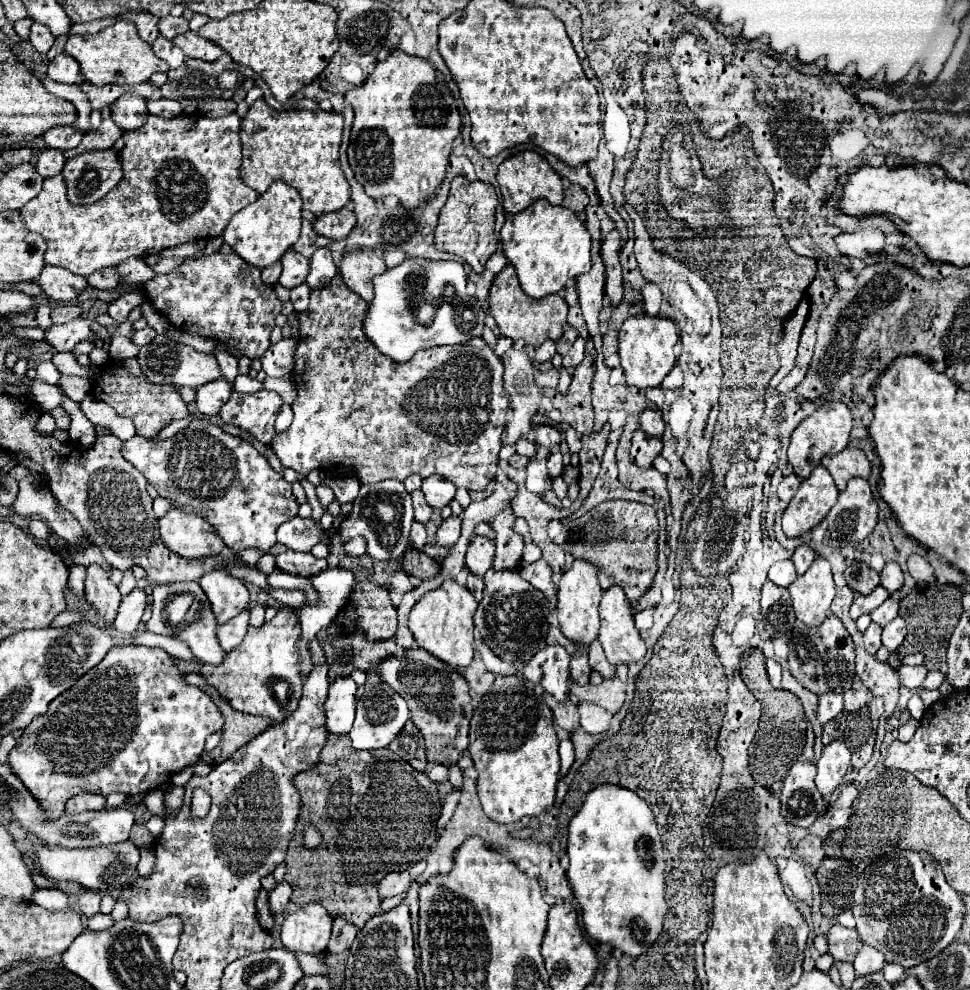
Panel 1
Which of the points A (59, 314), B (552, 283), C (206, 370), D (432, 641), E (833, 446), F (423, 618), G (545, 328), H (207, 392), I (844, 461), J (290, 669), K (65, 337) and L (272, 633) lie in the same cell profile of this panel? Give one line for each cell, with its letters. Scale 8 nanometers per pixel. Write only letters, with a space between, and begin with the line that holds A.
A
B
C
D F
E
G
H
I
J L
K

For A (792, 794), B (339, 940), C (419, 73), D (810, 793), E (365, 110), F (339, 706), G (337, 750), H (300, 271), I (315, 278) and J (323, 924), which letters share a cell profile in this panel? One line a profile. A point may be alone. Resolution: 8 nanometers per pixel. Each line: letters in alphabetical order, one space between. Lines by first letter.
A D
B
C E
F
G
H
I
J

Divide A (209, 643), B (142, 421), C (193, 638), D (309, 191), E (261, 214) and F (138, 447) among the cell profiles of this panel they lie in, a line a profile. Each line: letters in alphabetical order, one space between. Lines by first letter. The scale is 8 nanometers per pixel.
A C
B
D
E
F

